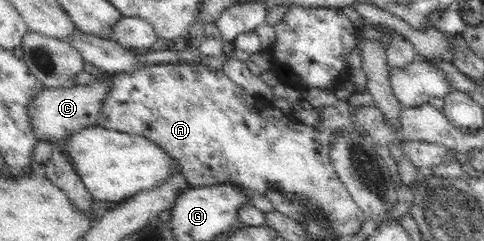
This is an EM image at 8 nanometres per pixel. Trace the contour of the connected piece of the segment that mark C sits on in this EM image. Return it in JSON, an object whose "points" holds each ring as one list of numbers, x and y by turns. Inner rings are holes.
{"points":[[107,74,102,78,94,78,88,85,76,84,75,87,44,88,26,109,35,138,39,142,47,141,53,144,65,139,75,130,97,126,98,111,111,84,112,76]]}

